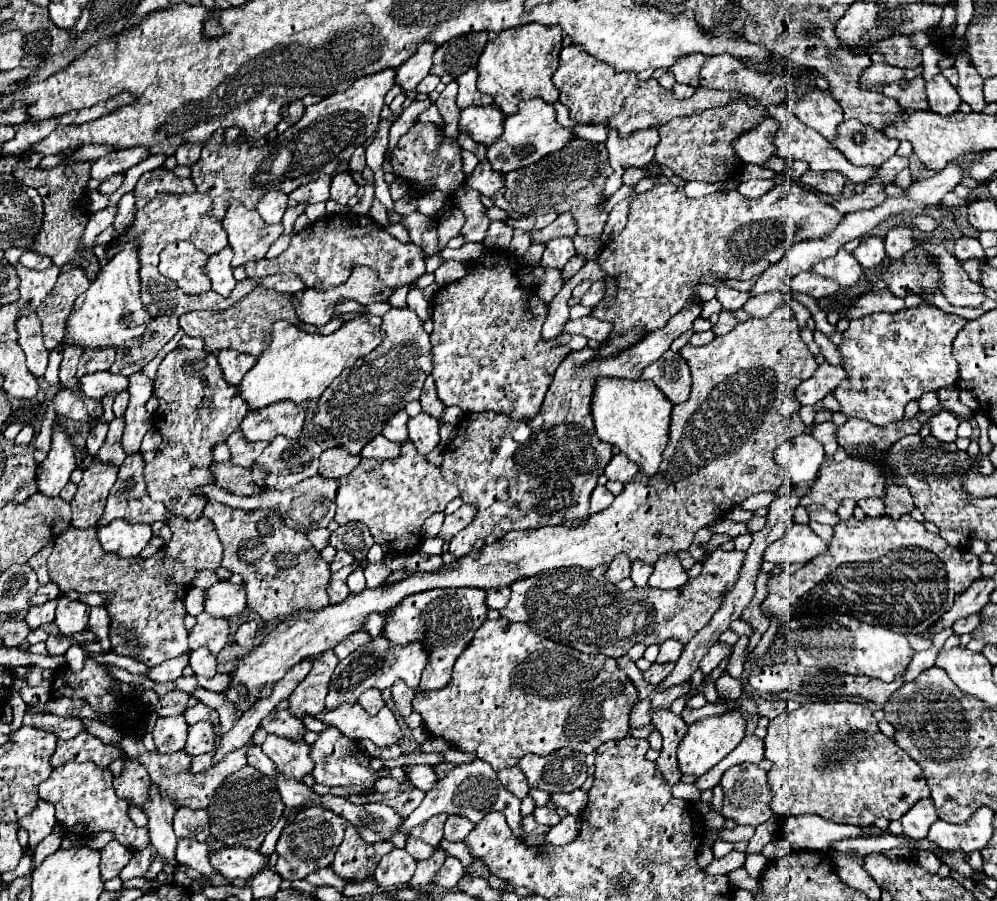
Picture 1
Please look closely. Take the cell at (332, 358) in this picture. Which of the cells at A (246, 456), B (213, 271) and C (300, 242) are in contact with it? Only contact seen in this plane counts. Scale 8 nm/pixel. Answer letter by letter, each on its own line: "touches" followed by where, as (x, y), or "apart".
A: apart
B: apart
C: apart

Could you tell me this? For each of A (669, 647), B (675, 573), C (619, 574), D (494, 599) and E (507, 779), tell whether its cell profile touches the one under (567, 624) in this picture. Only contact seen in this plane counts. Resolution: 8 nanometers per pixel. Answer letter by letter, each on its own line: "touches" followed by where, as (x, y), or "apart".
A: touches (673, 639)
B: touches (667, 589)
C: touches (607, 579)
D: touches (509, 598)
E: apart

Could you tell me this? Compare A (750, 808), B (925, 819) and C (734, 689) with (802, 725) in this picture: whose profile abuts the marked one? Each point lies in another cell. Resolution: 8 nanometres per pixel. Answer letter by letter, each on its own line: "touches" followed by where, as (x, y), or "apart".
A: touches (772, 793)
B: touches (913, 806)
C: apart

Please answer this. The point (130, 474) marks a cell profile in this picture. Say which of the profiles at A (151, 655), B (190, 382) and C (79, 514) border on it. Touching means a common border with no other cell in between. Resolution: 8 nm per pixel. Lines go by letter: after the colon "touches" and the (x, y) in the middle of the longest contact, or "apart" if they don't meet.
A: touches (167, 517)
B: touches (149, 494)
C: touches (106, 497)

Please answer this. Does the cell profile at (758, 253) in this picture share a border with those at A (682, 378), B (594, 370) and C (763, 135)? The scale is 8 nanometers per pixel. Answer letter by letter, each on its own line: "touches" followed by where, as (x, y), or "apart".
A: apart
B: touches (668, 321)
C: apart

